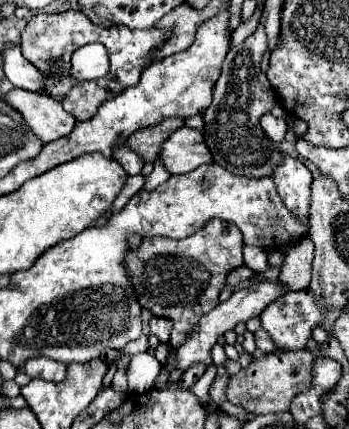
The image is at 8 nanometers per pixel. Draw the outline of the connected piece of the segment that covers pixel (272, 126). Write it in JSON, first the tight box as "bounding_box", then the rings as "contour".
{"bounding_box":[261,113,287,143],"contour":[[[271,113],[263,115],[261,117],[261,127],[265,129],[265,133],[275,141],[275,143],[281,143],[285,139],[285,133],[287,133],[287,123],[283,117],[275,117]]]}

